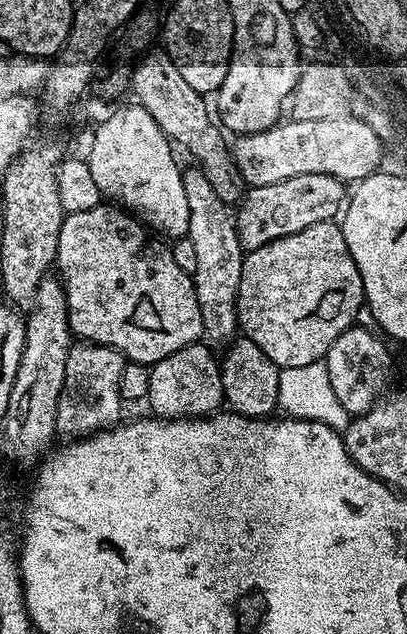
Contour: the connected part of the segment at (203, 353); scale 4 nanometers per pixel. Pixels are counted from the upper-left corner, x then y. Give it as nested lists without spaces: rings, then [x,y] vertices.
[[[202,341],[176,349],[176,353],[150,367],[145,402],[150,403],[155,416],[164,419],[196,419],[215,414],[224,403],[219,356]]]

